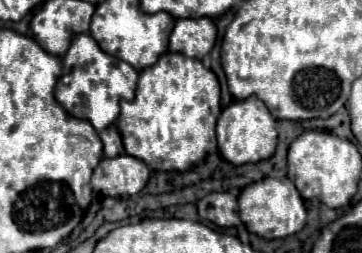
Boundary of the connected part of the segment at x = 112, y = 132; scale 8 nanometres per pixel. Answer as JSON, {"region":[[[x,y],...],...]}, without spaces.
{"region":[[[114,125],[106,127],[102,133],[100,133],[100,139],[104,143],[104,155],[106,157],[114,157],[114,155],[122,155],[124,153],[124,147],[122,147],[122,137],[118,133],[118,129]]]}

